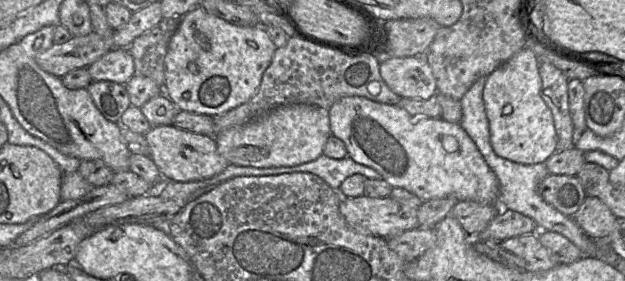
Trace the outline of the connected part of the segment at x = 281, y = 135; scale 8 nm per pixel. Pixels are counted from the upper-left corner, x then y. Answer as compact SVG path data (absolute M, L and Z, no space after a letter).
M288 104L260 114L243 125L217 132L214 138L218 152L229 164L269 168L291 167L315 160L323 155L331 135L328 109L308 104Z

